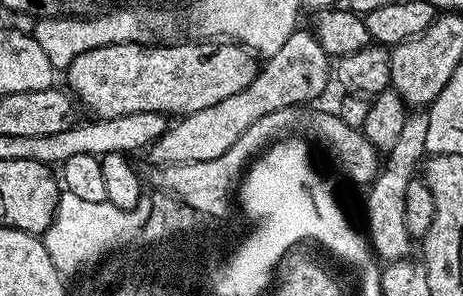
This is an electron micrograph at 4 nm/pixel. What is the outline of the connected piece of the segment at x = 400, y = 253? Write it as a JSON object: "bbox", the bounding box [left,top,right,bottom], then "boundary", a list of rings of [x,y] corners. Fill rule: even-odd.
{"bbox":[366,112,430,262],"boundary":[[[409,112],[405,125],[402,127],[394,147],[387,150],[382,161],[380,174],[371,185],[367,186],[368,193],[368,227],[366,234],[372,242],[372,249],[381,262],[399,261],[407,258],[414,245],[414,238],[408,234],[406,225],[406,187],[417,176],[422,162],[425,160],[426,130],[430,128],[427,112]]]}

